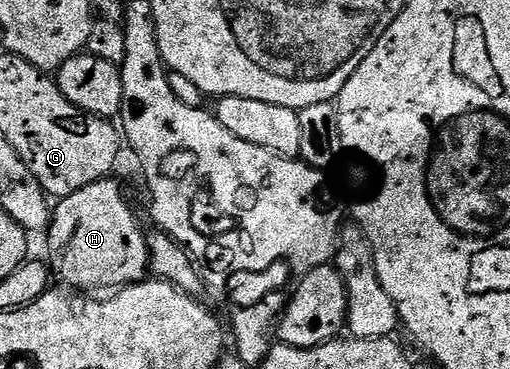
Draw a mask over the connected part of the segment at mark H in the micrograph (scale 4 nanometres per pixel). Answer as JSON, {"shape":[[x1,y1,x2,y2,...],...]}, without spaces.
{"shape":[[106,178,75,194,60,197,47,229,48,263,65,284,73,288,114,288,139,284,150,271,147,232,141,229,121,184]]}

